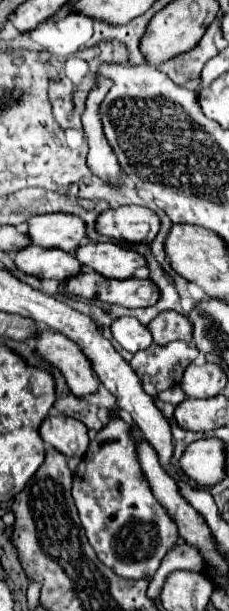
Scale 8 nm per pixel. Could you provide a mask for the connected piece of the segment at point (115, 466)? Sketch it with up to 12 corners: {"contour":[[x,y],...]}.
{"contour":[[112,417],[74,473],[98,559],[152,577],[176,523]]}

